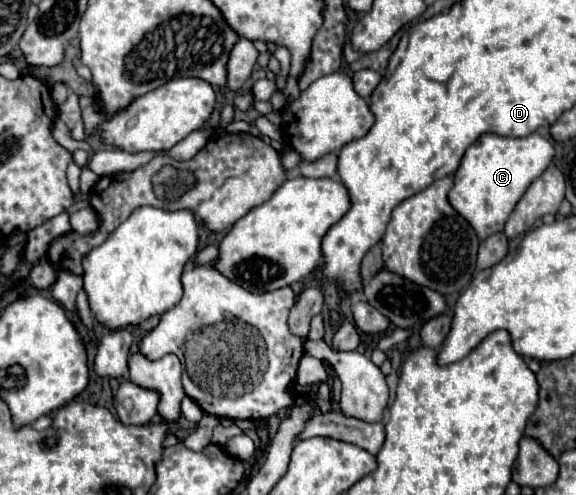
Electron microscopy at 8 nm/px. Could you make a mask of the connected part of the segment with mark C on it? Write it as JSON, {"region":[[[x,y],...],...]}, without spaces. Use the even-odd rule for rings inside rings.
{"region":[[[486,133],[466,149],[462,163],[454,173],[454,187],[448,193],[448,201],[484,241],[486,237],[504,229],[514,205],[520,201],[528,185],[546,171],[552,159],[552,143],[538,133],[520,139]]]}

